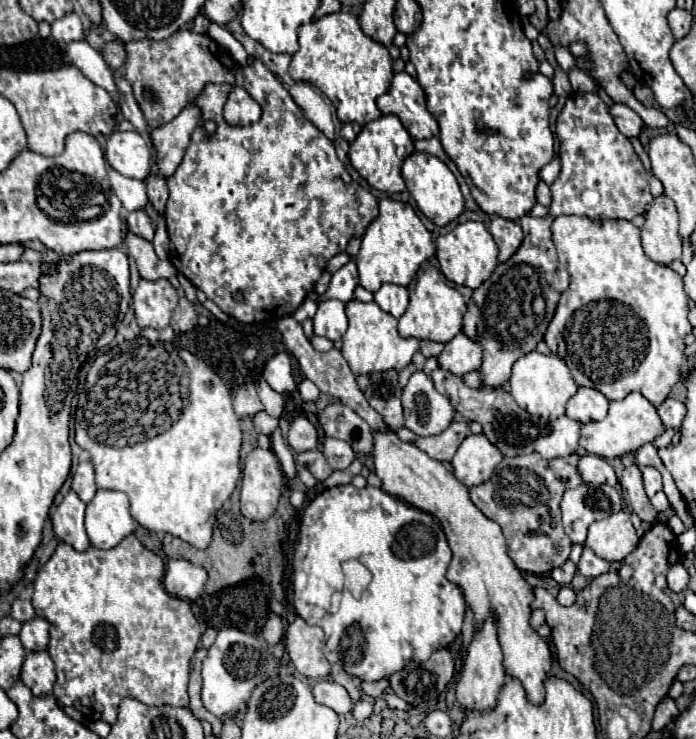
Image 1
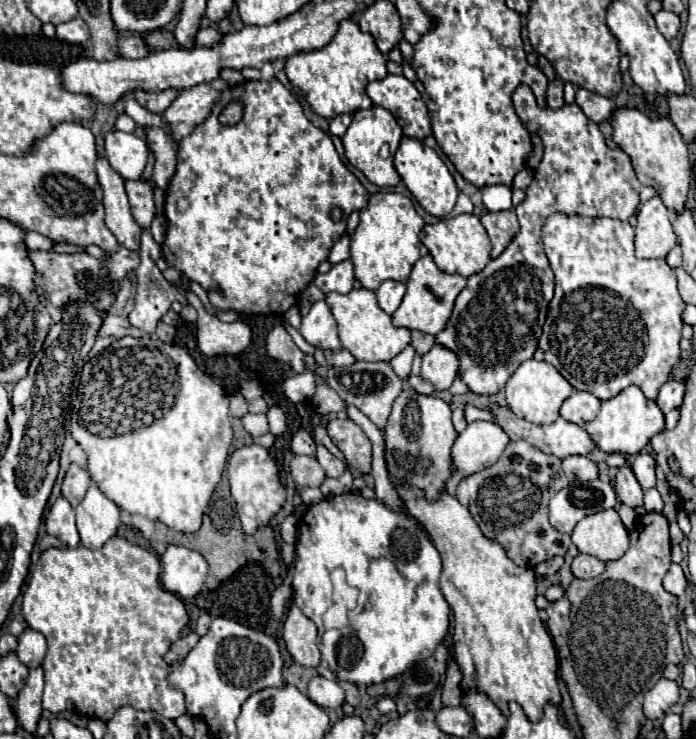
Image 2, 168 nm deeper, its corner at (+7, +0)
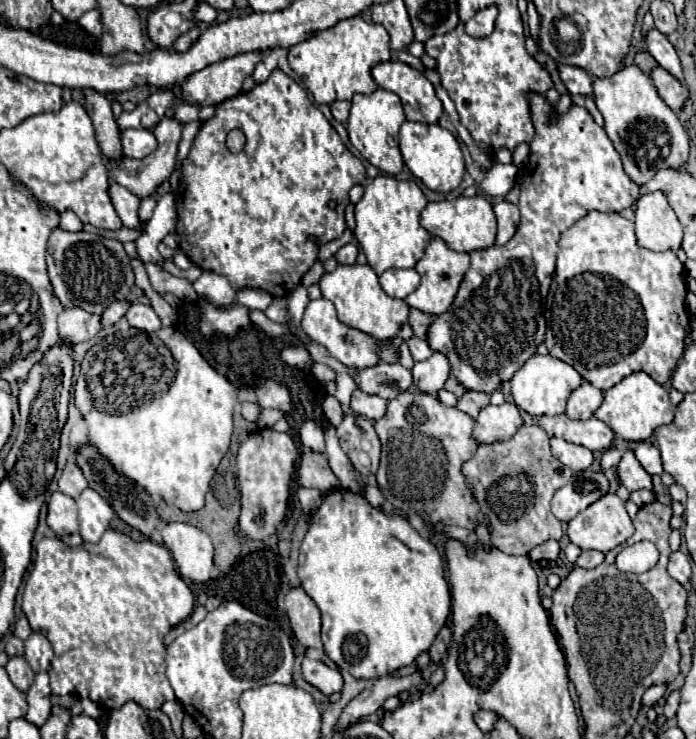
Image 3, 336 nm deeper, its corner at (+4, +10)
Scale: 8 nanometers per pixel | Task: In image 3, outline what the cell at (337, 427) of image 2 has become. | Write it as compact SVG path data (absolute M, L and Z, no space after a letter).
M346 414L342 424L336 428L340 446L350 458L352 466L362 474L374 474L380 462L380 440L374 426L356 414Z

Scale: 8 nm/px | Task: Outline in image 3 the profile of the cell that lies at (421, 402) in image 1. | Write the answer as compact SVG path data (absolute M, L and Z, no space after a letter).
M416 390L402 392L388 402L386 414L374 422L374 430L382 444L380 468L376 472L378 486L384 498L400 516L418 514L434 534L434 524L448 524L474 530L478 524L488 524L482 514L468 480L462 474L462 464L470 460L478 448L474 440L476 420L458 408L444 408L436 396Z

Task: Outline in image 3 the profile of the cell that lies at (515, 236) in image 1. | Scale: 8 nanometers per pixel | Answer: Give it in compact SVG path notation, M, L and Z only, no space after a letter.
M496 200L494 202L494 214L498 218L496 244L506 244L516 234L516 228L518 228L518 222L520 222L518 206L510 204L508 200Z

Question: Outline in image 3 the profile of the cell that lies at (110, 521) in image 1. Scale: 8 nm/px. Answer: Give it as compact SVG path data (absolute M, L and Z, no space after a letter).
M86 488L76 502L78 502L78 510L80 510L80 514L78 514L80 534L82 534L84 542L94 544L108 530L110 520L114 518L114 512L112 512L112 508L108 508L108 502L100 494L92 492L92 488Z

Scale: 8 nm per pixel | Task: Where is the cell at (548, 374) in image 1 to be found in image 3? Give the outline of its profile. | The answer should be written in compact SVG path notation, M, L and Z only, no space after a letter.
M534 354L510 380L512 384L512 396L518 408L526 410L532 416L556 416L566 410L566 400L568 396L582 384L582 376L566 362L546 354Z

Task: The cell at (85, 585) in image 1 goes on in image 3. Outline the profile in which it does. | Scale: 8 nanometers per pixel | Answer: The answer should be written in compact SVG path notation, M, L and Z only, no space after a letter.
M106 530L98 544L82 544L78 548L66 546L56 536L42 538L36 546L34 568L26 578L22 610L30 628L44 634L52 644L54 660L48 670L52 694L76 694L108 710L120 708L130 700L154 710L168 700L176 700L166 678L164 636L192 614L194 594L178 576L172 554L164 546L148 538L134 542L114 530Z

